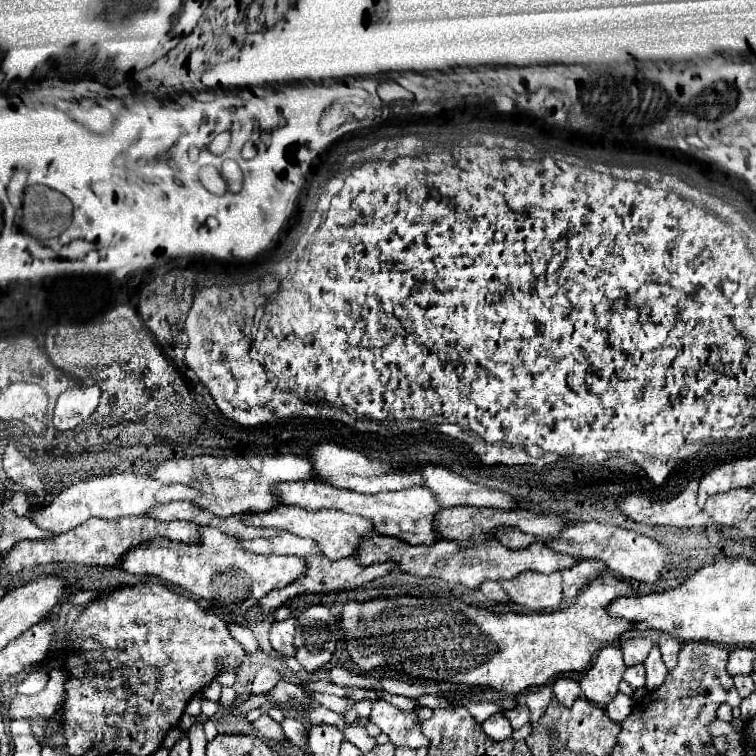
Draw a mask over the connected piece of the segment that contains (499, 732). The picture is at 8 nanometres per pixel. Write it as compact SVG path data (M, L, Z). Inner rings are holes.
M494 714L490 716L484 724L482 730L486 736L490 736L492 740L506 740L512 736L512 726L508 722L508 718L504 714Z

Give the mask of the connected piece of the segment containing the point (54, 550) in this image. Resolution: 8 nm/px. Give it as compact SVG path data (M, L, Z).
M126 516L116 520L100 520L92 518L80 528L74 528L72 532L58 534L48 540L22 540L18 542L6 556L2 568L8 572L20 572L24 568L36 566L36 564L50 564L50 562L76 562L76 564L98 564L98 566L112 566L128 548L136 548L136 544L144 544L148 540L156 538L168 538L178 540L184 544L198 546L202 542L200 538L200 526L194 522L160 522L152 520L150 516Z

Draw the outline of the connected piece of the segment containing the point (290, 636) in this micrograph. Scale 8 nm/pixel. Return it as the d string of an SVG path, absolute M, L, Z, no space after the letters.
M284 620L270 628L270 644L282 656L294 656L294 620Z

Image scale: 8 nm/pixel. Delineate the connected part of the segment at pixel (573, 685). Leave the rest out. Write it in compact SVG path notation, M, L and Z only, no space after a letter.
M558 678L552 686L554 696L558 698L558 702L566 708L570 708L570 704L582 694L580 692L580 684L576 680L568 680L568 678Z

